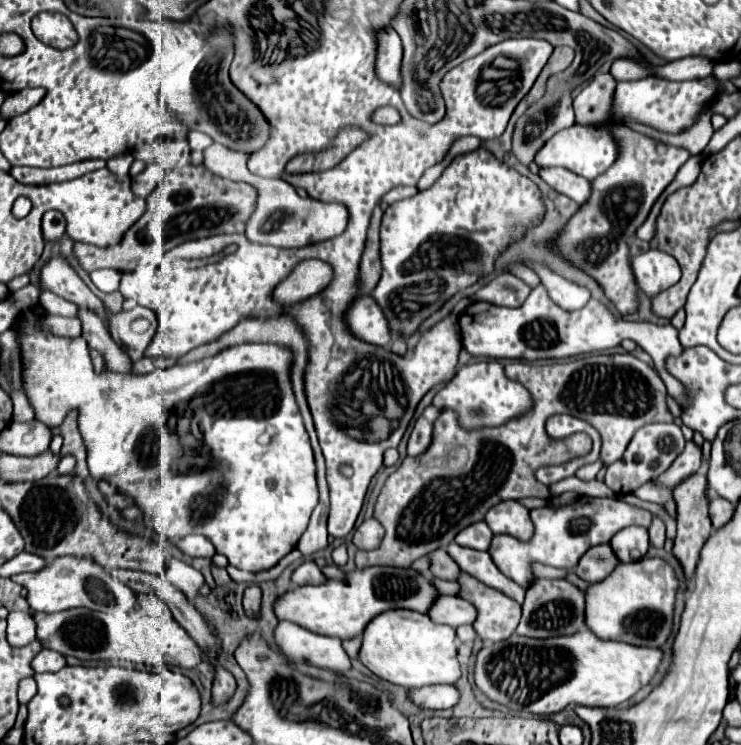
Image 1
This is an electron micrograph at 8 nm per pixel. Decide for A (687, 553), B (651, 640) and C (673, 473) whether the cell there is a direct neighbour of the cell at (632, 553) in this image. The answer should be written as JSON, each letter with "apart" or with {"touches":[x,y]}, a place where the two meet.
{"A":"apart","B":{"touches":[633,561]},"C":"apart"}

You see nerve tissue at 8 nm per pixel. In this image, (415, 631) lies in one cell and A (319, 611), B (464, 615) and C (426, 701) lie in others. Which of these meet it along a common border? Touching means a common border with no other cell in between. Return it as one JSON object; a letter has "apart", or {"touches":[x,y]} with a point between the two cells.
{"A":{"touches":[389,610]},"B":{"touches":[440,623]},"C":{"touches":[432,684]}}

